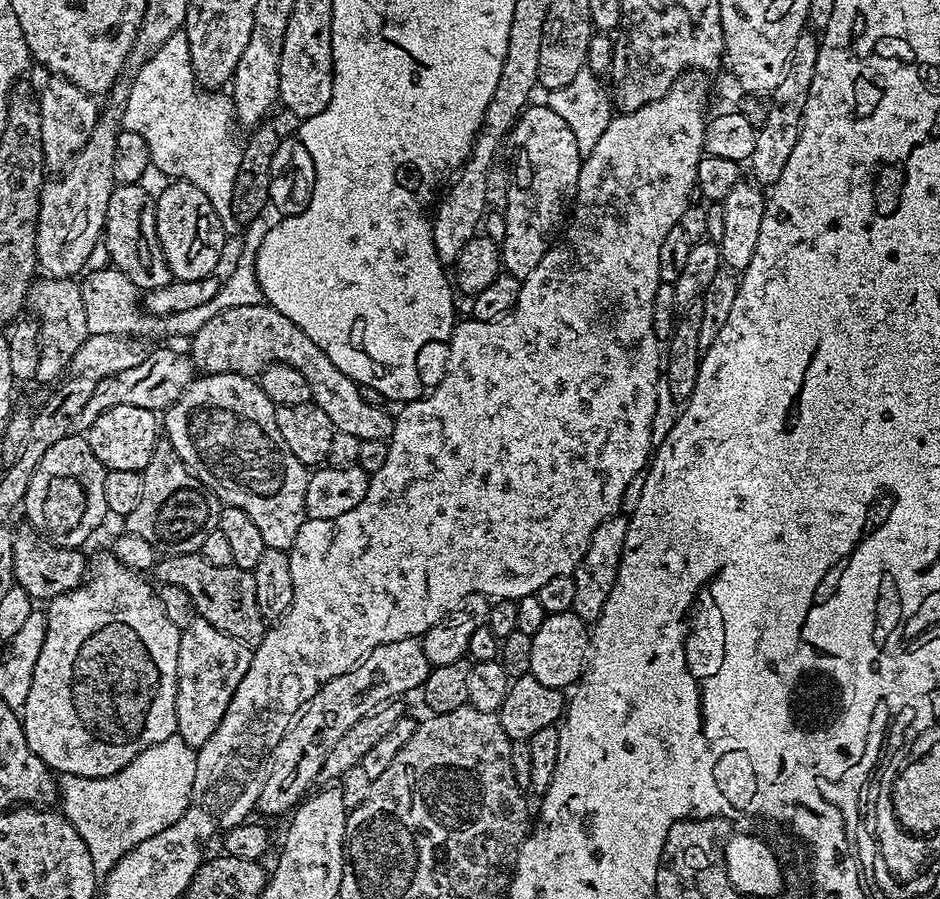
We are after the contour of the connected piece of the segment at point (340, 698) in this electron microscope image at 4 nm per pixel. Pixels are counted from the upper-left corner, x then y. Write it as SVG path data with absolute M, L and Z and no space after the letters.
M407 636L398 642L386 642L378 646L361 660L355 668L351 668L346 674L338 674L334 679L327 680L321 688L316 691L314 698L309 704L305 704L300 715L296 717L296 723L292 729L278 742L278 746L273 750L272 755L266 765L268 773L266 782L262 786L262 794L258 805L259 811L264 811L268 816L280 816L291 813L301 800L305 799L306 793L313 787L312 783L317 783L322 766L326 762L326 754L330 754L330 746L354 726L366 714L370 714L375 708L381 708L383 704L399 701L400 696L407 692L423 689L426 678L430 671L427 660L427 650L419 639Z

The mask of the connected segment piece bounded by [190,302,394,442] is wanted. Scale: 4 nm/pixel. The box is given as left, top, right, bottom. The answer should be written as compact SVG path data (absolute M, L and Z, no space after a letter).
M267 302L254 306L235 306L222 310L210 321L203 323L202 328L190 338L190 355L193 364L201 373L233 372L243 376L259 377L268 364L286 364L294 366L306 382L310 382L312 403L326 410L326 418L336 427L337 431L354 434L363 442L392 439L393 413L383 412L379 404L371 404L359 393L360 385L351 380L286 314L272 307Z

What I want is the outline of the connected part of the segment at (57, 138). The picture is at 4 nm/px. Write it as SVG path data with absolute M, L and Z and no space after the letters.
M52 74L47 78L49 80L45 82L44 89L38 92L42 118L42 150L45 165L49 169L59 169L67 165L76 152L82 150L82 146L86 146L96 125L98 103L96 104L97 97L93 93L79 88L65 76Z

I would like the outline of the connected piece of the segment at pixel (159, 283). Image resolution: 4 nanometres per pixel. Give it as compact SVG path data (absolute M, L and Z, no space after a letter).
M138 183L117 184L113 188L110 194L110 206L106 206L106 222L104 223L102 242L109 248L109 258L115 268L124 272L139 290L151 290L171 284L174 277L158 238L156 201L153 193L148 193L144 187L143 183Z

